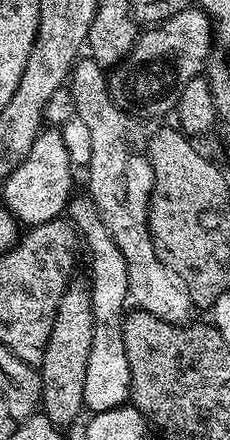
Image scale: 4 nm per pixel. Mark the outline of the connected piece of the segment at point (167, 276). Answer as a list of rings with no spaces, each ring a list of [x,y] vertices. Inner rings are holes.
[[[92,59],[78,60],[77,64],[73,66],[71,74],[71,88],[75,99],[75,107],[77,108],[76,116],[85,124],[85,129],[89,132],[89,189],[87,189],[88,196],[92,197],[93,202],[97,205],[97,210],[101,213],[103,223],[107,227],[107,231],[115,239],[115,243],[119,247],[119,251],[123,255],[123,259],[127,263],[127,279],[129,280],[129,297],[132,300],[137,300],[141,304],[140,308],[146,313],[155,315],[164,321],[171,321],[174,323],[185,323],[190,320],[189,317],[195,310],[195,303],[189,294],[187,283],[181,276],[175,272],[167,263],[163,263],[161,256],[157,254],[157,248],[153,245],[153,236],[149,230],[149,201],[153,198],[153,160],[149,157],[149,139],[146,130],[141,130],[142,122],[138,120],[134,114],[126,113],[120,106],[113,101],[113,96],[109,94],[109,79],[106,70],[99,64],[99,62]]]

